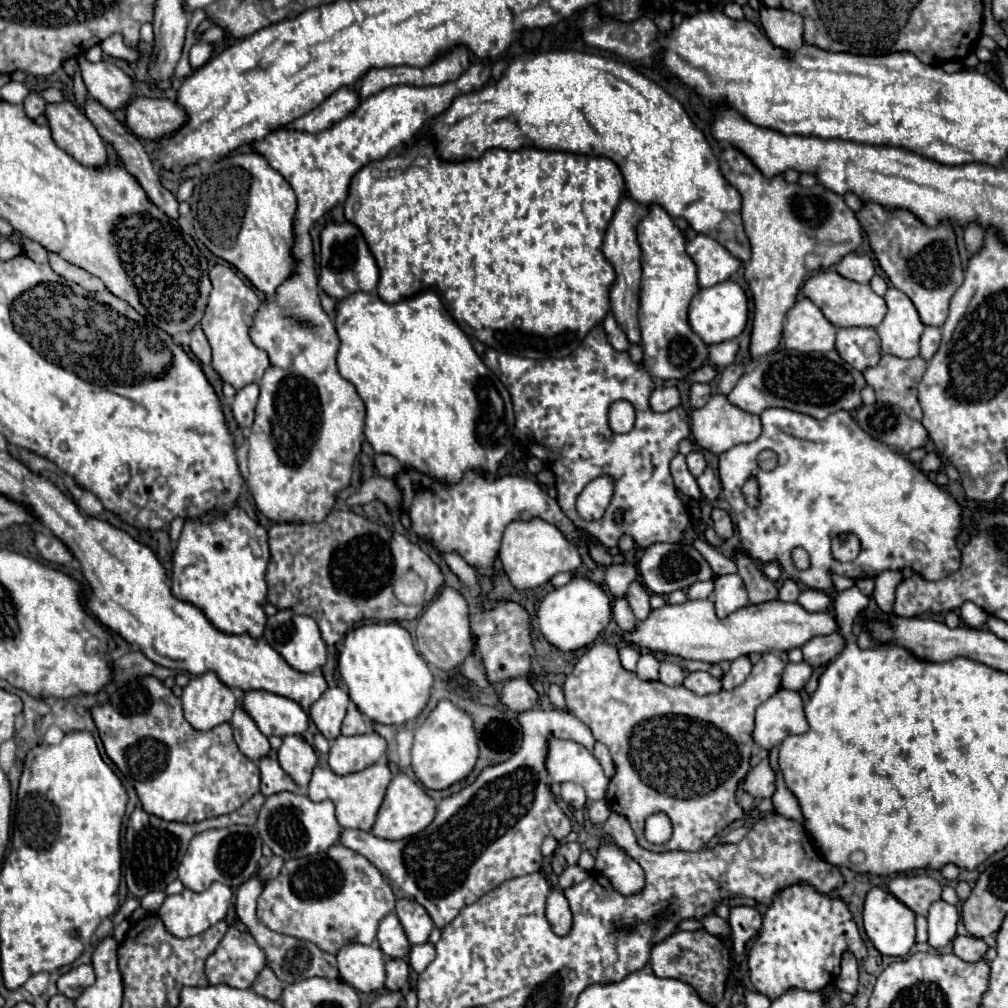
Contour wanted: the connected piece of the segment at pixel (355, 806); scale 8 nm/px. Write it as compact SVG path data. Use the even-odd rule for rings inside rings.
M378 761L378 763L358 771L358 773L350 773L350 775L344 775L344 777L332 773L330 769L316 767L314 775L312 775L312 781L310 781L308 797L312 801L324 801L324 799L332 801L336 805L338 823L344 829L372 831L376 815L378 815L378 809L380 809L380 805L384 801L388 785L390 785L390 779L392 779L392 771L390 771L388 763L384 763L384 761Z

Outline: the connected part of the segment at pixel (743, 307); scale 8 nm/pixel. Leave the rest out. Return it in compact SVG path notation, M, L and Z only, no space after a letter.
M724 281L720 285L712 285L708 289L700 289L694 295L692 303L690 303L688 321L690 321L692 331L706 345L714 345L714 343L738 337L744 331L746 321L748 321L748 299L744 295L744 289L734 281Z

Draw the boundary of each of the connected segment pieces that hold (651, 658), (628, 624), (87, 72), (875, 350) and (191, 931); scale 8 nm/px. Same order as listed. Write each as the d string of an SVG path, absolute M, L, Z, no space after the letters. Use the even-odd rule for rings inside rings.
M644 651L638 659L638 667L636 667L636 675L644 681L654 681L658 679L658 669L660 669L660 661L656 659L654 653Z
M624 597L614 601L614 609L612 609L612 611L614 611L614 621L618 623L618 627L620 627L622 631L630 633L630 631L636 629L636 617L634 617L634 613L630 611L630 607L628 607L628 603L626 603Z
M78 57L84 85L88 95L102 103L108 111L124 109L134 93L134 81L112 63L90 63L84 57Z
M862 327L838 329L836 351L854 369L864 371L876 365L876 361L880 361L880 337L874 329L862 329Z
M212 883L206 891L202 893L194 893L190 889L184 889L178 895L170 895L166 897L166 901L162 903L158 915L164 921L166 929L176 935L176 937L194 937L204 933L208 927L216 925L218 921L222 921L228 913L228 907L232 905L232 889L228 885L222 883Z

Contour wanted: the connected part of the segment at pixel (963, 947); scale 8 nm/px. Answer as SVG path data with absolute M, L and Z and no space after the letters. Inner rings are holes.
M958 935L952 943L954 943L954 955L958 955L960 959L964 959L968 963L976 963L976 961L984 959L986 951L988 951L988 943L984 939L972 937L972 935Z

